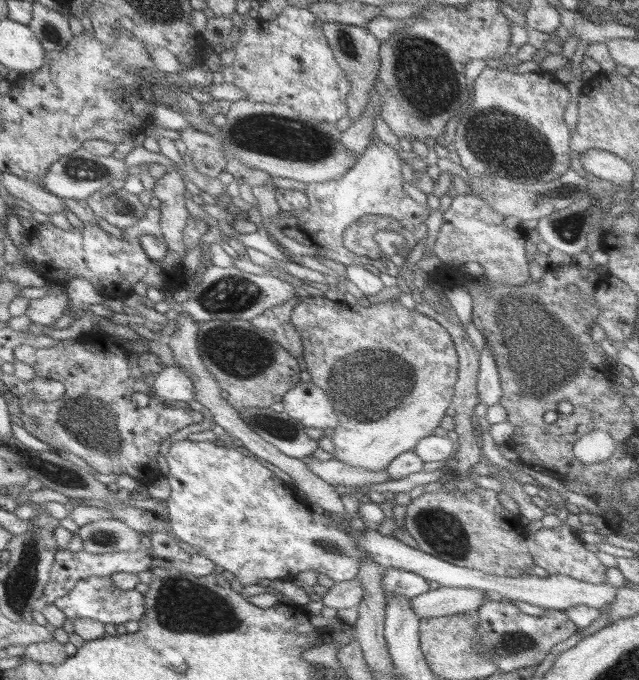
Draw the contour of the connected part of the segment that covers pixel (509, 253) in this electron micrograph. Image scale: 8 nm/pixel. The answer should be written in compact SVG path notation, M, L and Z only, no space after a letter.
M456 195L446 212L443 212L441 226L432 252L441 260L442 267L458 268L466 262L477 262L484 267L484 278L511 287L530 281L526 242L528 236L519 228L508 228L504 216L492 212L492 207L478 195Z

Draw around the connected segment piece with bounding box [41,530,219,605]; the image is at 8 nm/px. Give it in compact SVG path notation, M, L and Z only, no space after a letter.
M165 530L151 533L147 535L147 539L144 549L134 552L90 554L90 552L86 552L86 549L80 550L80 552L71 552L70 549L58 551L52 562L49 582L42 592L41 599L46 605L52 605L52 602L72 591L74 585L80 580L91 577L111 577L122 572L138 575L142 571L151 571L154 568L172 568L200 577L219 570L212 560L208 560L208 558L200 554L188 554L188 552L185 552L178 545L178 541L168 535Z

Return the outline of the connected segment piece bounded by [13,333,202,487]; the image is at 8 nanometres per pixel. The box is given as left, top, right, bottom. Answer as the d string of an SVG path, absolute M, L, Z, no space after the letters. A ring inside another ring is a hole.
M83 334L78 342L72 339L60 340L56 347L39 349L36 344L25 342L13 350L15 360L23 362L34 369L36 379L52 379L64 385L64 392L53 401L43 401L30 393L20 395L20 410L25 429L50 447L59 451L70 452L78 458L82 458L90 468L94 468L100 474L128 474L138 480L142 486L154 482L162 474L158 468L158 453L162 441L170 437L181 428L195 426L202 420L201 414L189 414L187 409L172 408L152 396L145 378L155 377L164 370L160 358L149 351L141 353L138 358L138 368L143 374L142 379L131 376L129 356L130 351L119 345L118 339L109 334ZM142 392L150 396L146 407L141 408L132 402L132 394Z

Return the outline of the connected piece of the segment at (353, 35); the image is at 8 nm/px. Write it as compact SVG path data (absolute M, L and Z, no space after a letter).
M326 22L322 25L323 33L329 42L330 48L340 65L344 76L350 80L350 93L346 100L350 121L360 119L362 111L366 109L369 94L372 92L376 78L378 78L379 46L381 41L366 27Z

